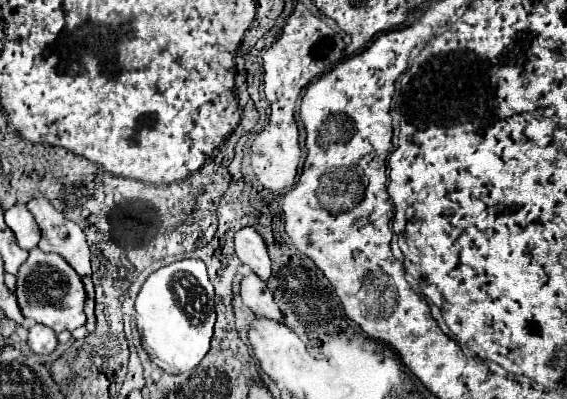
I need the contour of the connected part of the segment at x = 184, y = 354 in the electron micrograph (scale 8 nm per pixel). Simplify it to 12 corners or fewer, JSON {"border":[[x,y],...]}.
{"border":[[205,264],[153,272],[137,294],[141,346],[193,370],[215,324]]}

